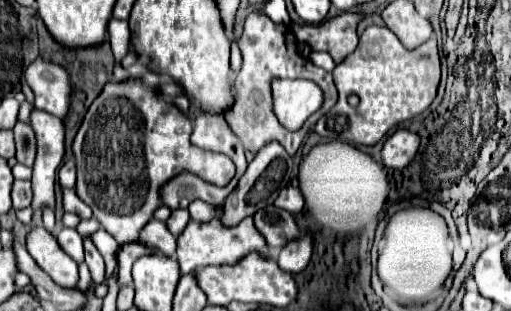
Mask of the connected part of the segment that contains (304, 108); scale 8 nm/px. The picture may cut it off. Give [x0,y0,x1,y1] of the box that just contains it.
[272,80,322,130]

